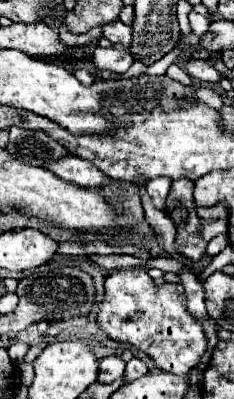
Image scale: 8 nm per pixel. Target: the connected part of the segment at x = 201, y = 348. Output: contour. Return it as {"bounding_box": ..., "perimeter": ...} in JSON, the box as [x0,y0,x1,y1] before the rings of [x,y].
{"bounding_box":[97,268,207,376],"perimeter":[[[141,268],[119,270],[105,278],[105,296],[103,296],[103,302],[97,312],[97,324],[111,340],[135,346],[137,350],[145,352],[159,370],[179,374],[179,376],[189,374],[189,370],[193,370],[199,364],[201,356],[207,350],[207,336],[205,336],[203,328],[199,326],[199,322],[195,322],[195,316],[189,314],[189,310],[185,306],[183,286],[167,284],[167,282],[161,286],[155,286],[151,276]]]}

